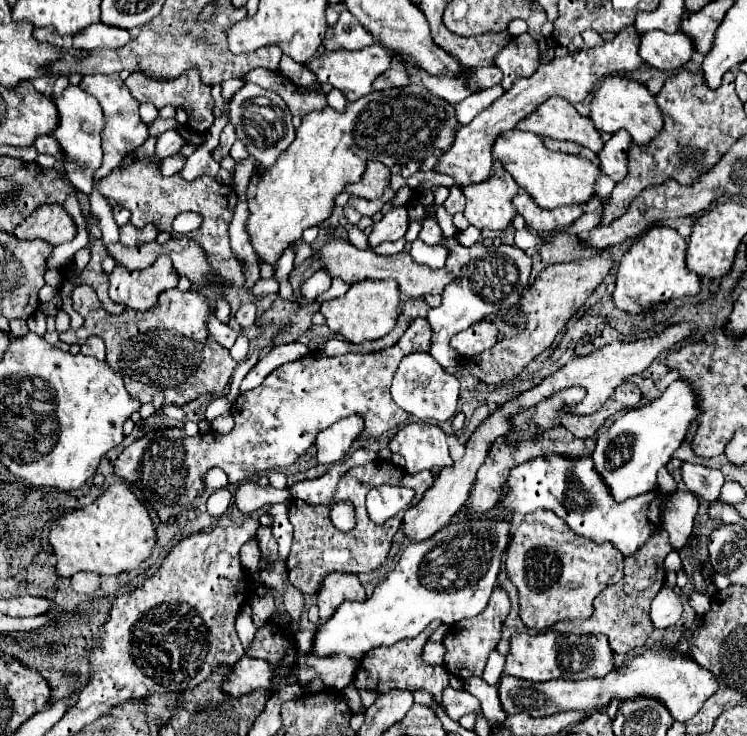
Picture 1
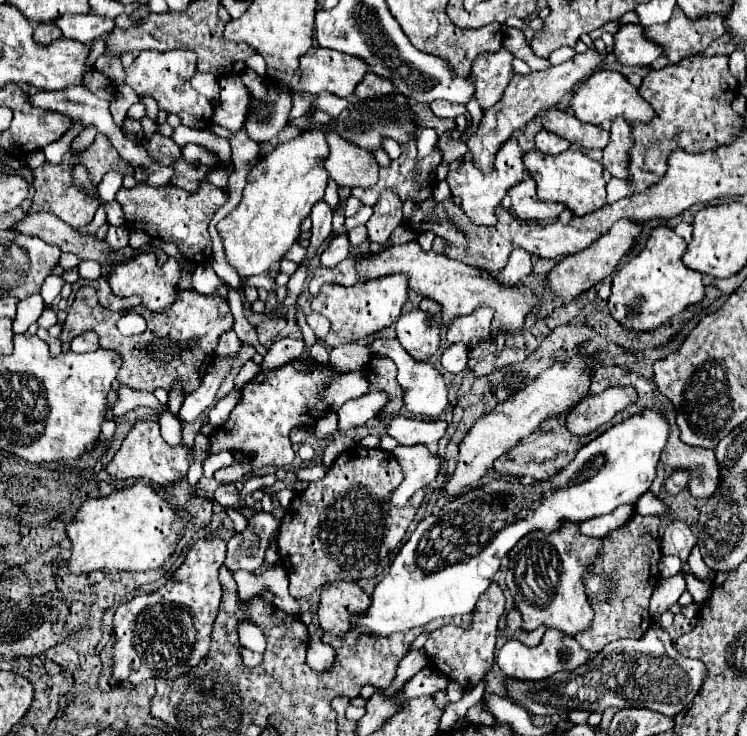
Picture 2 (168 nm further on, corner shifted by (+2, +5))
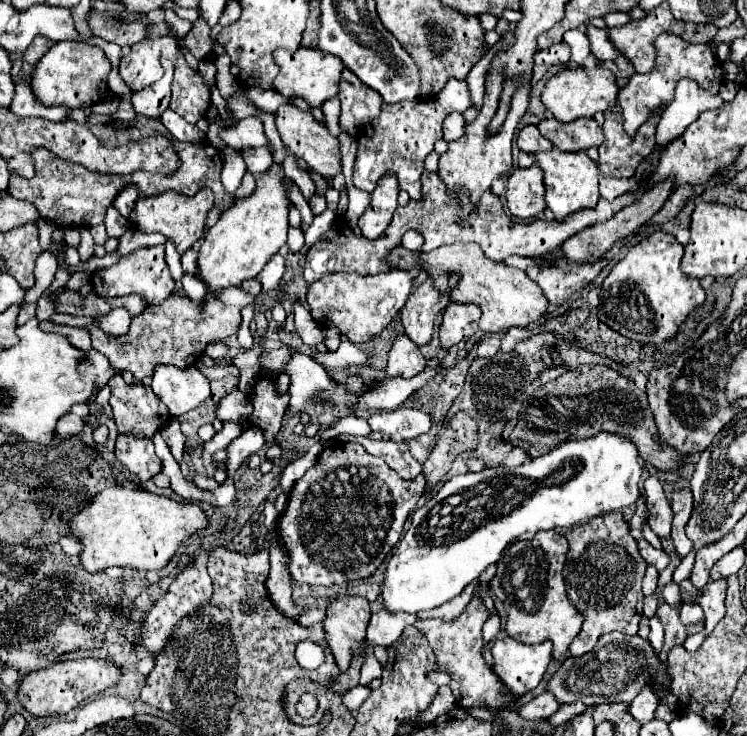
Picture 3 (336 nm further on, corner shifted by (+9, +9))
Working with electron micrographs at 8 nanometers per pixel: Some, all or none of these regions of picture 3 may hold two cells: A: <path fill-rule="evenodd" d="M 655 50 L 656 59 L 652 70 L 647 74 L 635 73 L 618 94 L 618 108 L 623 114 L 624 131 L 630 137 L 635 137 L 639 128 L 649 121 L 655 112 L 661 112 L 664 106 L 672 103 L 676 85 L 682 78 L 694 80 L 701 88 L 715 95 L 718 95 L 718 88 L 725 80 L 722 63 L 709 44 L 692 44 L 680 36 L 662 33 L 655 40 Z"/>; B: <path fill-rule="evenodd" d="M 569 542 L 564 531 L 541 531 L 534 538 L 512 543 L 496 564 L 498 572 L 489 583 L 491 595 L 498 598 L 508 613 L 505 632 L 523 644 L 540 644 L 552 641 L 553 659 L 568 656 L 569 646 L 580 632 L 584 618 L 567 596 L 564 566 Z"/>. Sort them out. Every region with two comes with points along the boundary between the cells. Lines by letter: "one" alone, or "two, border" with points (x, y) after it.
A: one
B: one

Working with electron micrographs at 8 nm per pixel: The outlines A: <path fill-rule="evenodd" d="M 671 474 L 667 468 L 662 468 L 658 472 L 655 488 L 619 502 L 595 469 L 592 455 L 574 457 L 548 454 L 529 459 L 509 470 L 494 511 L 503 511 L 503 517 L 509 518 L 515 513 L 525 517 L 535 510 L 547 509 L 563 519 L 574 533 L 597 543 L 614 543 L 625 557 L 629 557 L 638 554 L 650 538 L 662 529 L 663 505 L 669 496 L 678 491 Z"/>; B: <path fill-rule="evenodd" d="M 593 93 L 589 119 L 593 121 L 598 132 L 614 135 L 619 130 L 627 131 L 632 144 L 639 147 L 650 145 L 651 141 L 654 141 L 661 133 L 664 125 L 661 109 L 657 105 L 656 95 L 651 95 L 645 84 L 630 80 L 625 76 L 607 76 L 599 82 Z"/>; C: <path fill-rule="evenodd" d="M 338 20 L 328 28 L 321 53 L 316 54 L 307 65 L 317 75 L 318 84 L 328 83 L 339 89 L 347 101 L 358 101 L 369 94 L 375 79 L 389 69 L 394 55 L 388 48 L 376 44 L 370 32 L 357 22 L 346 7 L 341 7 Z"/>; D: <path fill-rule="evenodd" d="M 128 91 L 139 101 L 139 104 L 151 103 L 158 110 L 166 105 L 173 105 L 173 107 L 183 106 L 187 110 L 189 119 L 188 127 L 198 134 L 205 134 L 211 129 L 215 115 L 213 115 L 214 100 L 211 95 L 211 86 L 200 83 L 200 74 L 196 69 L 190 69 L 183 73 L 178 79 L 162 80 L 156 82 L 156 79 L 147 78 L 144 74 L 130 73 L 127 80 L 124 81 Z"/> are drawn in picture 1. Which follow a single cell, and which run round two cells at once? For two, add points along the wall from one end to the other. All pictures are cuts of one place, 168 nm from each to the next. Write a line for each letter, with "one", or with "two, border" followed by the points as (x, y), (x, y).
A: one
B: one
C: two, border (375, 44), (368, 44), (352, 50), (339, 47), (332, 50), (322, 49)
D: one

